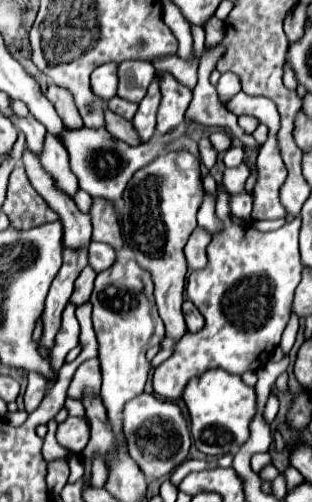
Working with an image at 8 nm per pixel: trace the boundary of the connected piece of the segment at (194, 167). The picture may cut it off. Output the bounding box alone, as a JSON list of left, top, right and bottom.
[121,153,203,343]

